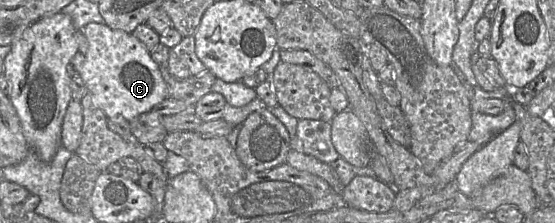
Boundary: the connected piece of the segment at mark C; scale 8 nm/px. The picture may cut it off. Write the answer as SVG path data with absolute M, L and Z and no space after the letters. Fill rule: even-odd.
M95 22L80 30L88 41L88 50L80 77L91 95L93 103L108 119L125 119L130 122L167 97L165 81L159 66L146 47L131 33L110 28Z

